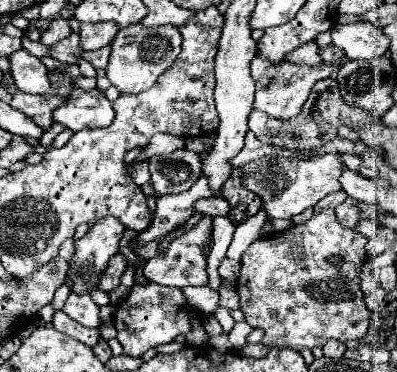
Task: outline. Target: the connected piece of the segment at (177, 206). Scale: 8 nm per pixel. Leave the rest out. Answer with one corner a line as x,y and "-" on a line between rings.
201,174
199,180
181,194
159,196
153,224
131,238
129,248
133,250
137,248
137,244
151,244
153,240
159,240
173,232
177,226
183,226
193,216
193,204
209,196
213,196
213,190
209,188
209,180
205,180
205,174

